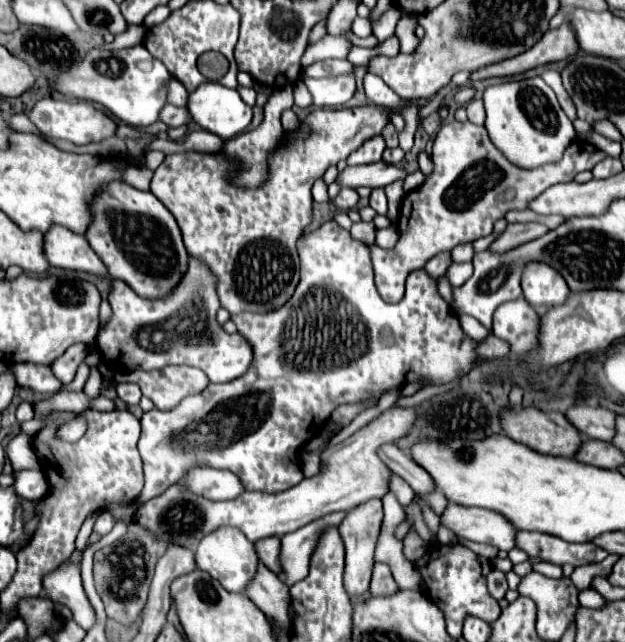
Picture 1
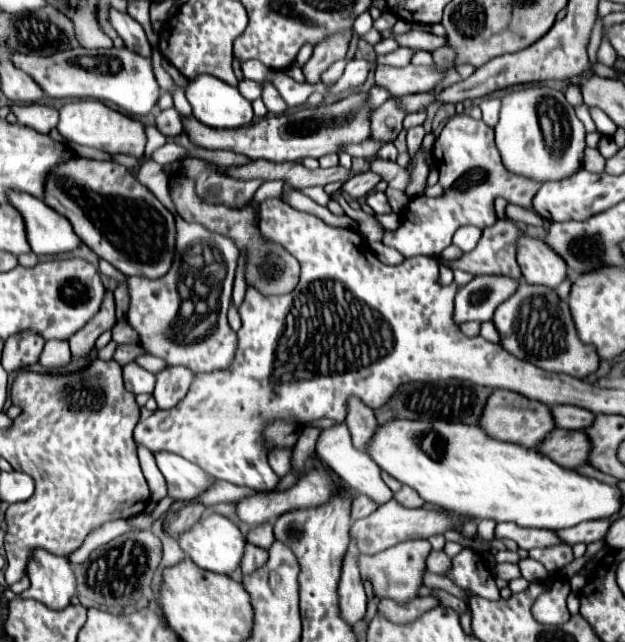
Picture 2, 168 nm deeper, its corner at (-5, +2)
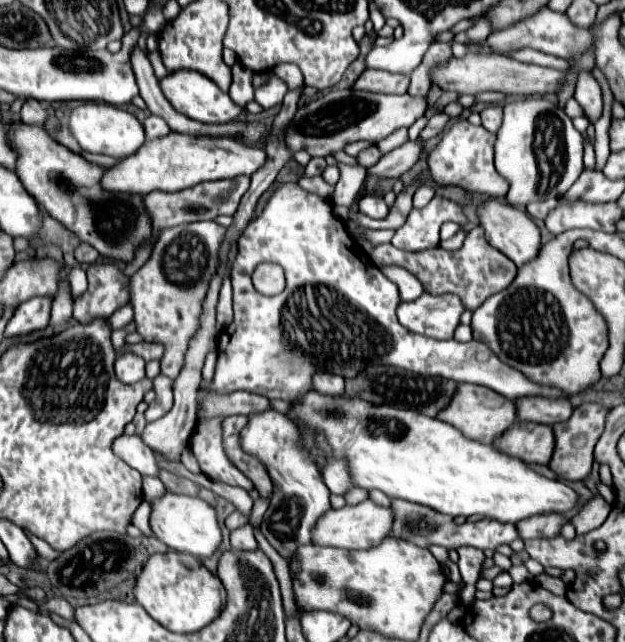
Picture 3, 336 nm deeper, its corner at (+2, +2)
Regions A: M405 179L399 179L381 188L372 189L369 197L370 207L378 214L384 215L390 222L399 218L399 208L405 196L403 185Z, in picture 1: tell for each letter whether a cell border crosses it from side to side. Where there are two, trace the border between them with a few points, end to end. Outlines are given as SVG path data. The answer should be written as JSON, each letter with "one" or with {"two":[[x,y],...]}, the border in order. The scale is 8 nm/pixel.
{"A":{"two":[[381,187],[387,203],[386,215]]}}

